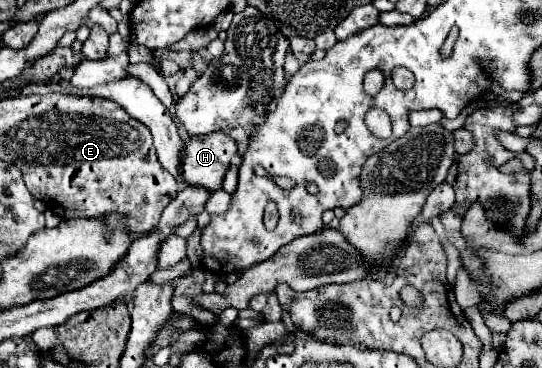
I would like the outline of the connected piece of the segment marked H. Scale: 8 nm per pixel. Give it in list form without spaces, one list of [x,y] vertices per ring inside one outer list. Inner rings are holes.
[[[221,131],[201,137],[191,135],[185,141],[185,161],[181,165],[185,171],[183,181],[193,187],[205,187],[211,193],[221,189],[233,155],[237,155],[237,143]]]

